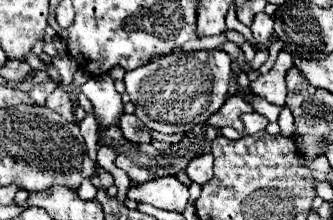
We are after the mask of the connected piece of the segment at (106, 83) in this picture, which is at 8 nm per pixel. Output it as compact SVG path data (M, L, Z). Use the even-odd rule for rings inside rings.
M108 74L92 76L86 84L82 84L82 92L94 106L94 114L100 120L102 128L118 122L124 112L124 104L120 94L114 90L114 80Z

